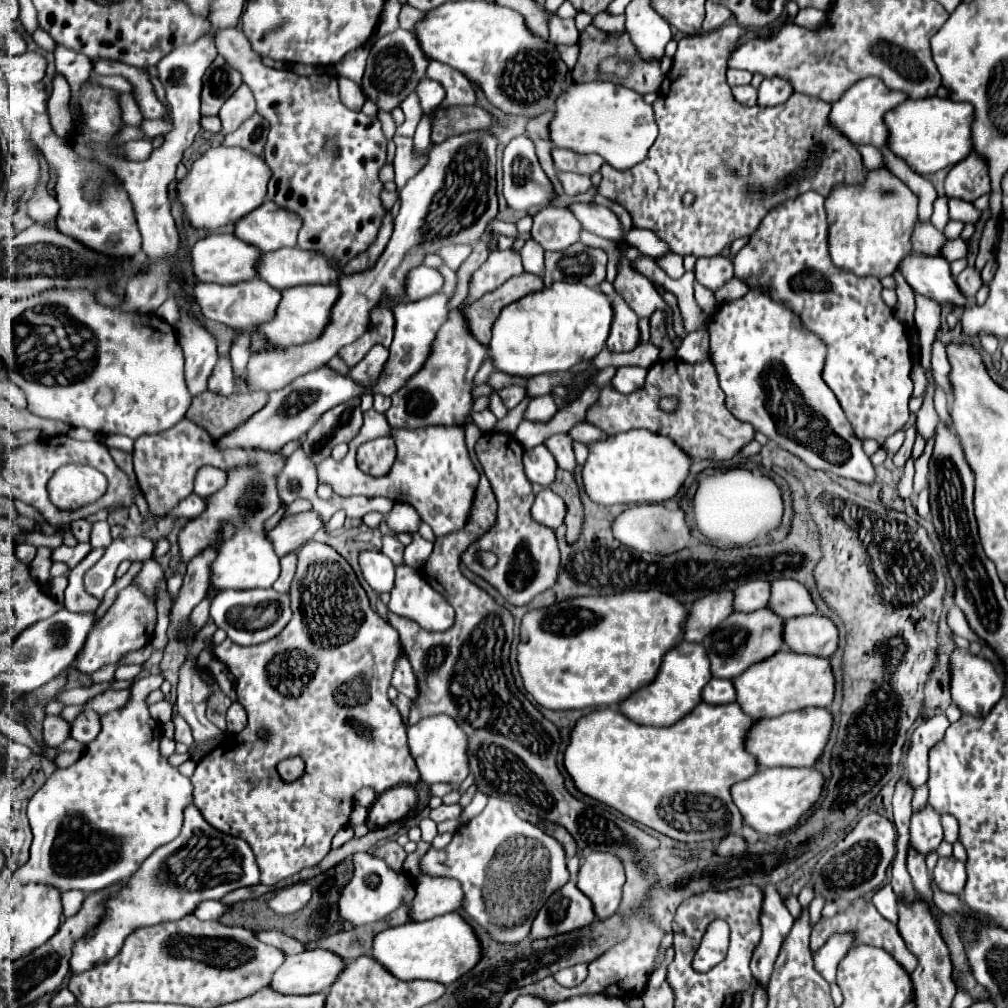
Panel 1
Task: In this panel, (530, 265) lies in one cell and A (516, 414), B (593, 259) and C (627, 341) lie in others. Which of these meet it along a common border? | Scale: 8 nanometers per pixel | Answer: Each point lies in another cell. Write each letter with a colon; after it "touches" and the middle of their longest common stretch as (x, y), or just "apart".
A: apart
B: touches (544, 264)
C: apart

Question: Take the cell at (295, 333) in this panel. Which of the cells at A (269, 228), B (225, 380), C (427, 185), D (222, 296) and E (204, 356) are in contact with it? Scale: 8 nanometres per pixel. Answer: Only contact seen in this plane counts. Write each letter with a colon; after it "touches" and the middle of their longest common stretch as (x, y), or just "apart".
A: apart
B: apart
C: touches (321, 331)
D: touches (272, 316)
E: apart

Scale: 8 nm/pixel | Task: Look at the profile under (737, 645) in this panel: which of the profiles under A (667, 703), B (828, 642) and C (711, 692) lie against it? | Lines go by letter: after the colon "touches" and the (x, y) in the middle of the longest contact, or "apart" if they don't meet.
A: touches (708, 659)
B: touches (781, 634)
C: touches (722, 678)

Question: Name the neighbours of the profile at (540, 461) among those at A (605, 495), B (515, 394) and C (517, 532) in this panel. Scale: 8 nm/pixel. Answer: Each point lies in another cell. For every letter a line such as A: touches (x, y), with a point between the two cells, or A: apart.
A: apart
B: apart
C: touches (523, 469)

